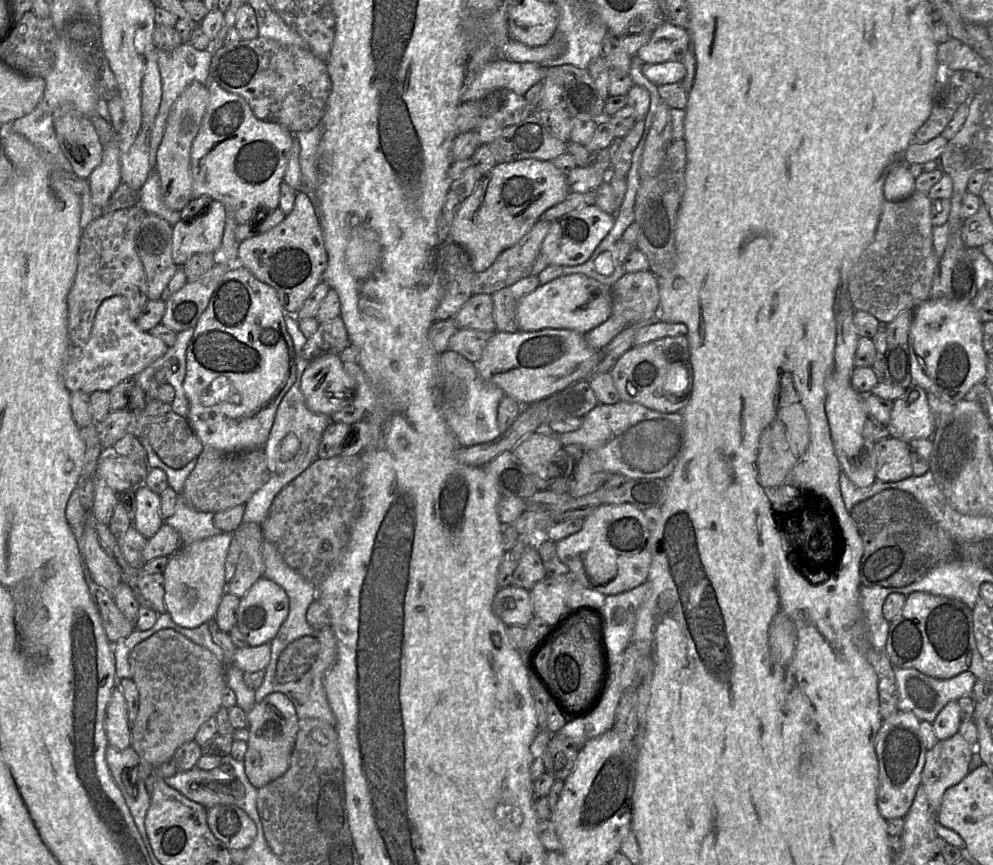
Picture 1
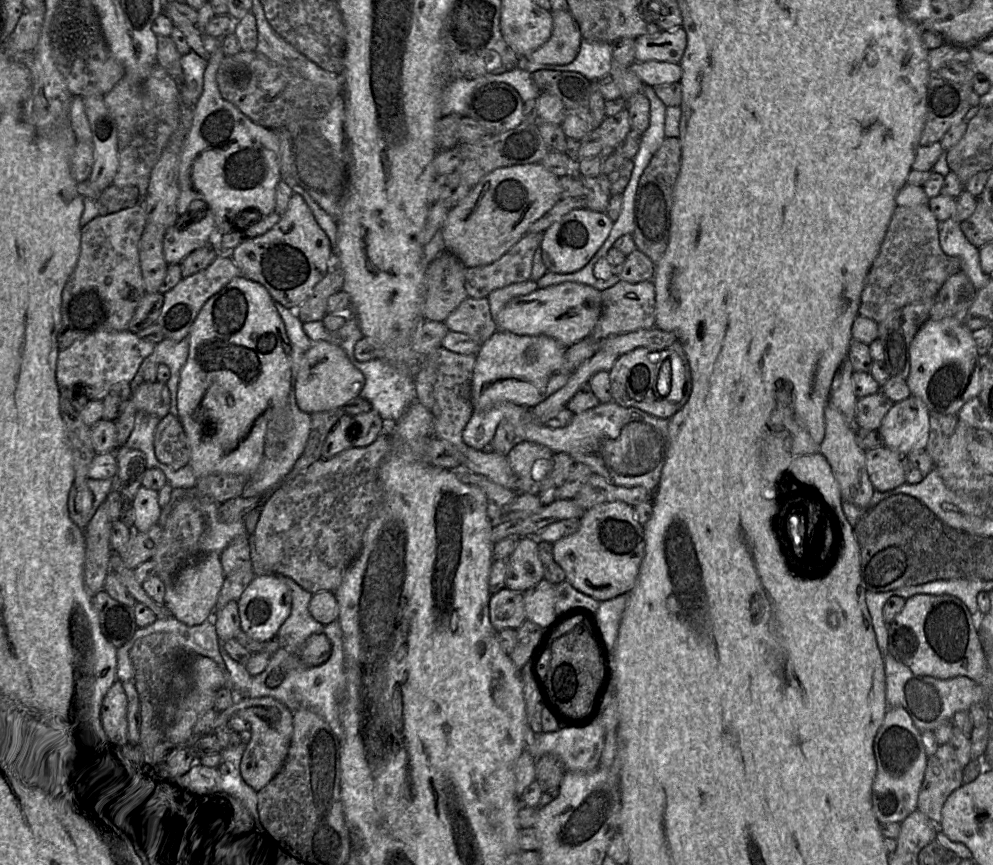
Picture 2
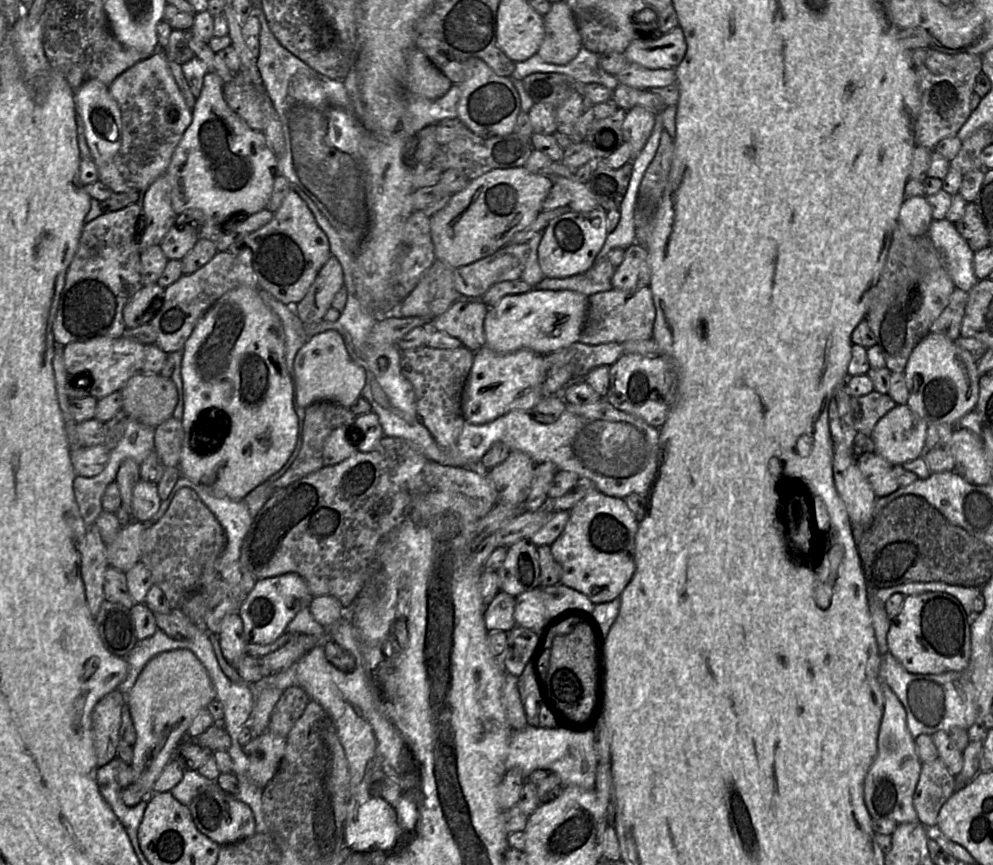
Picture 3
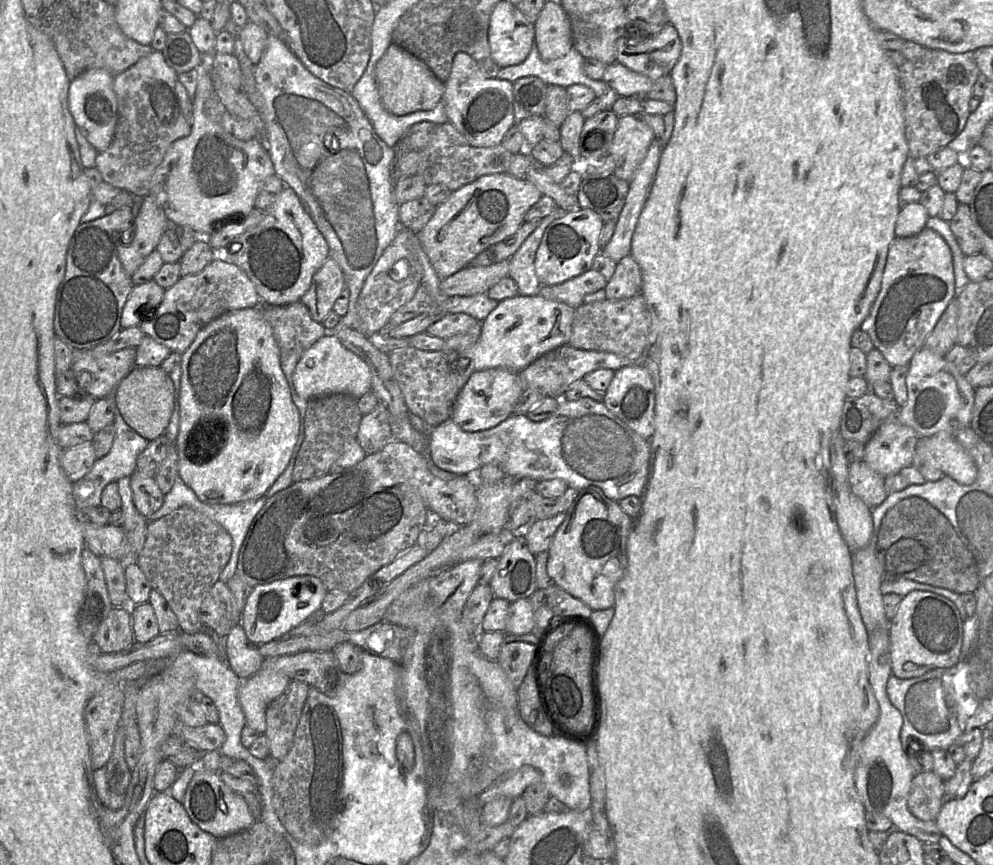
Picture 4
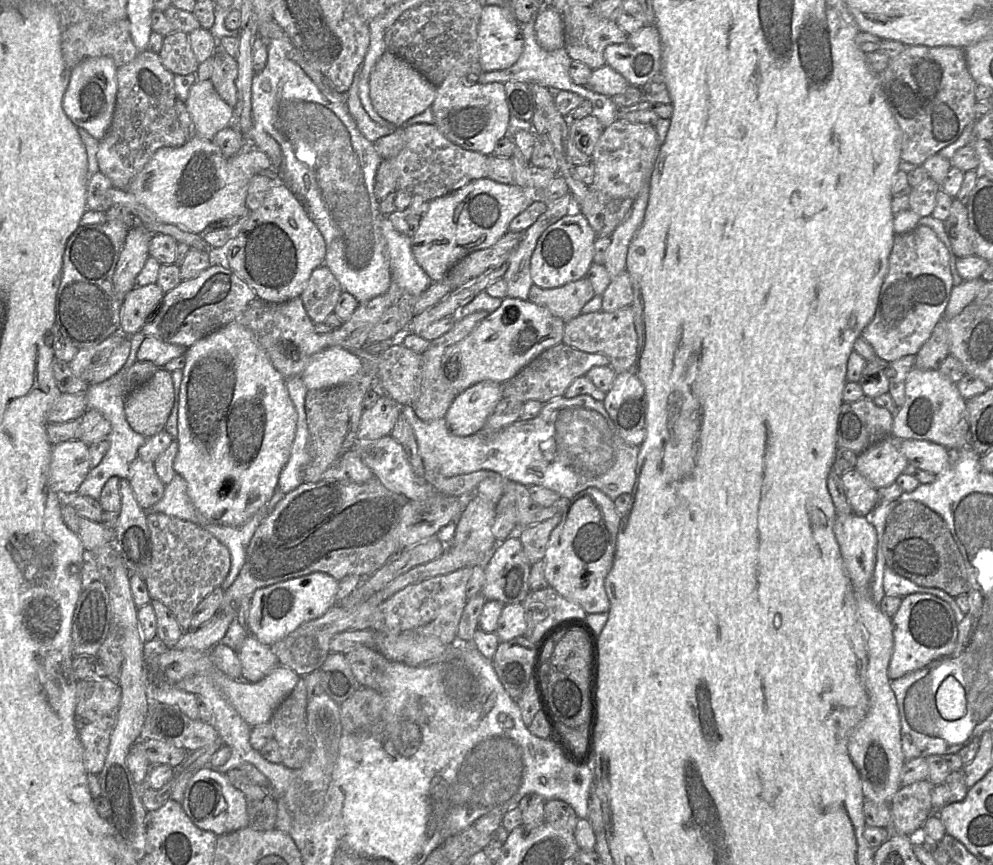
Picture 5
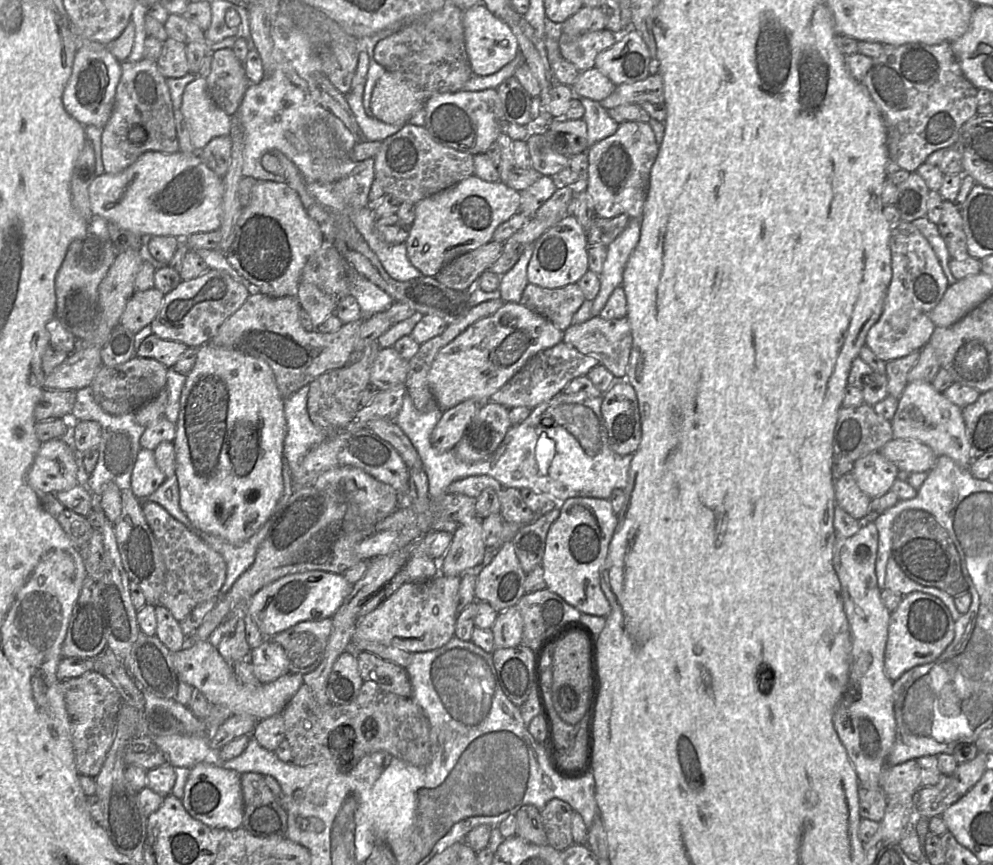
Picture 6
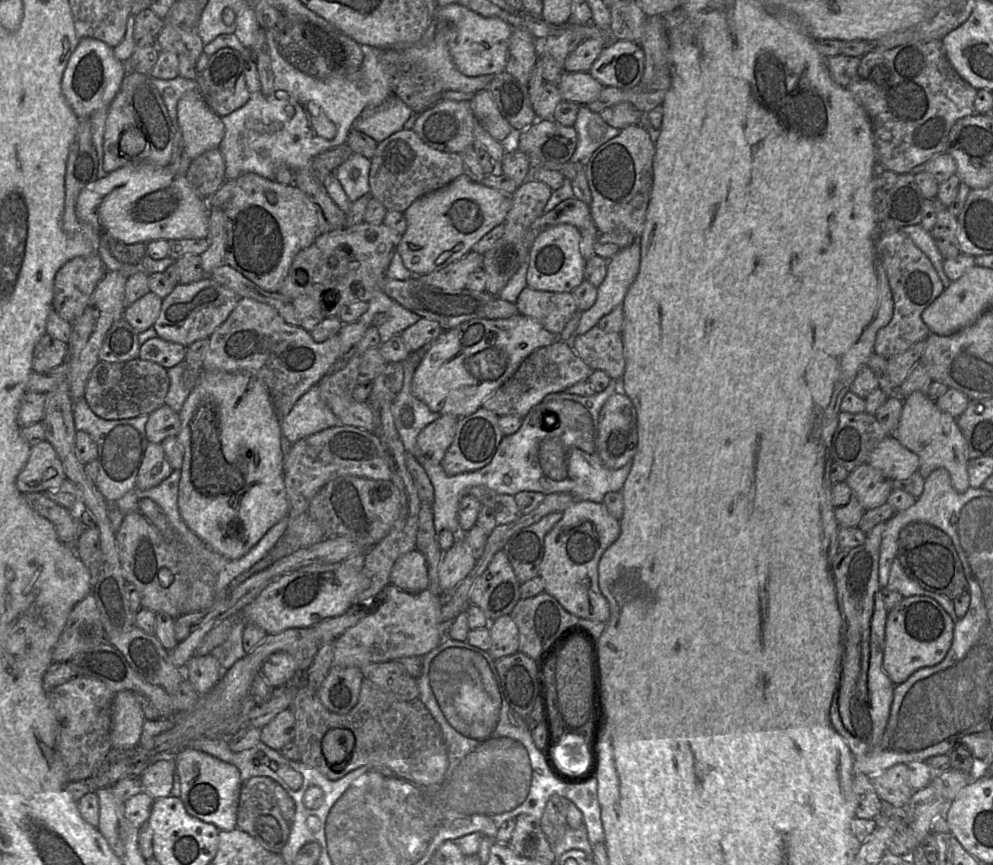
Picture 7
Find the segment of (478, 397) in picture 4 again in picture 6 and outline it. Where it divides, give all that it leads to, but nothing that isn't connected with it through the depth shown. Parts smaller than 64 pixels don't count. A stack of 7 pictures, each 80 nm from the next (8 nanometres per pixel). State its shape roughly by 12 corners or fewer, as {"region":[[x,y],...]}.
{"region":[[465,400],[443,411],[430,435],[453,450],[481,405]]}

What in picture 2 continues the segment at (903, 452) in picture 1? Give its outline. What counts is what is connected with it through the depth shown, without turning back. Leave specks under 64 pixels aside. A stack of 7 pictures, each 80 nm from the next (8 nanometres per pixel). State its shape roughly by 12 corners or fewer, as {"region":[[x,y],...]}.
{"region":[[882,445],[865,452],[876,491],[906,483],[904,456]]}

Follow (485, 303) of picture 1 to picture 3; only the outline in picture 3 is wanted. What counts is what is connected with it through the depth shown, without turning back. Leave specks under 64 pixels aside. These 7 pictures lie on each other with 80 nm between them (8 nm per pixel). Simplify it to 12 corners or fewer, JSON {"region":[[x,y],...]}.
{"region":[[482,300],[457,301],[429,324],[476,352],[485,347]]}

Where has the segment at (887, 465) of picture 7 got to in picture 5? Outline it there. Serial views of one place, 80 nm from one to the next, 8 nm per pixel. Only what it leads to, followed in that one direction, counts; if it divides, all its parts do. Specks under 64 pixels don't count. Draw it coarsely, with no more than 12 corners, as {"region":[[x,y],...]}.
{"region":[[902,440],[908,463],[938,475],[949,450],[924,440]]}

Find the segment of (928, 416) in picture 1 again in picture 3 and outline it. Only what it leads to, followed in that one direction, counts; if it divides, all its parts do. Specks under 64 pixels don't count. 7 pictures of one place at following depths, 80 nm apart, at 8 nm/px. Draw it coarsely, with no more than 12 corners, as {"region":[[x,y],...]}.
{"region":[[907,404],[874,427],[875,451],[893,466],[920,457],[928,423]]}

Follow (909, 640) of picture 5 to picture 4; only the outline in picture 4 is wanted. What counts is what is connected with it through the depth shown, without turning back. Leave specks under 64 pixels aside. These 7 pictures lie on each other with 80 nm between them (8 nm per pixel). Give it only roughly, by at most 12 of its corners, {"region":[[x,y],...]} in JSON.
{"region":[[909,592],[889,622],[891,671],[955,665],[964,619],[948,598]]}

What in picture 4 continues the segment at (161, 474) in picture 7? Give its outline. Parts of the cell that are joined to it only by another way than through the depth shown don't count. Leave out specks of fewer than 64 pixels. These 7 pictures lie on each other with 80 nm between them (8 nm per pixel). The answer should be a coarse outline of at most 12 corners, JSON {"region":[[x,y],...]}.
{"region":[[135,470],[130,476],[134,505],[150,517],[164,494],[154,477]]}

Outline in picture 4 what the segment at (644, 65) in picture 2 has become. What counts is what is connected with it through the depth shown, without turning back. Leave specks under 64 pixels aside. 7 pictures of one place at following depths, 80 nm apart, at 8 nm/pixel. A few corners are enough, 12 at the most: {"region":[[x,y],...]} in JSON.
{"region":[[618,62],[602,80],[618,96],[646,94],[651,78]]}

